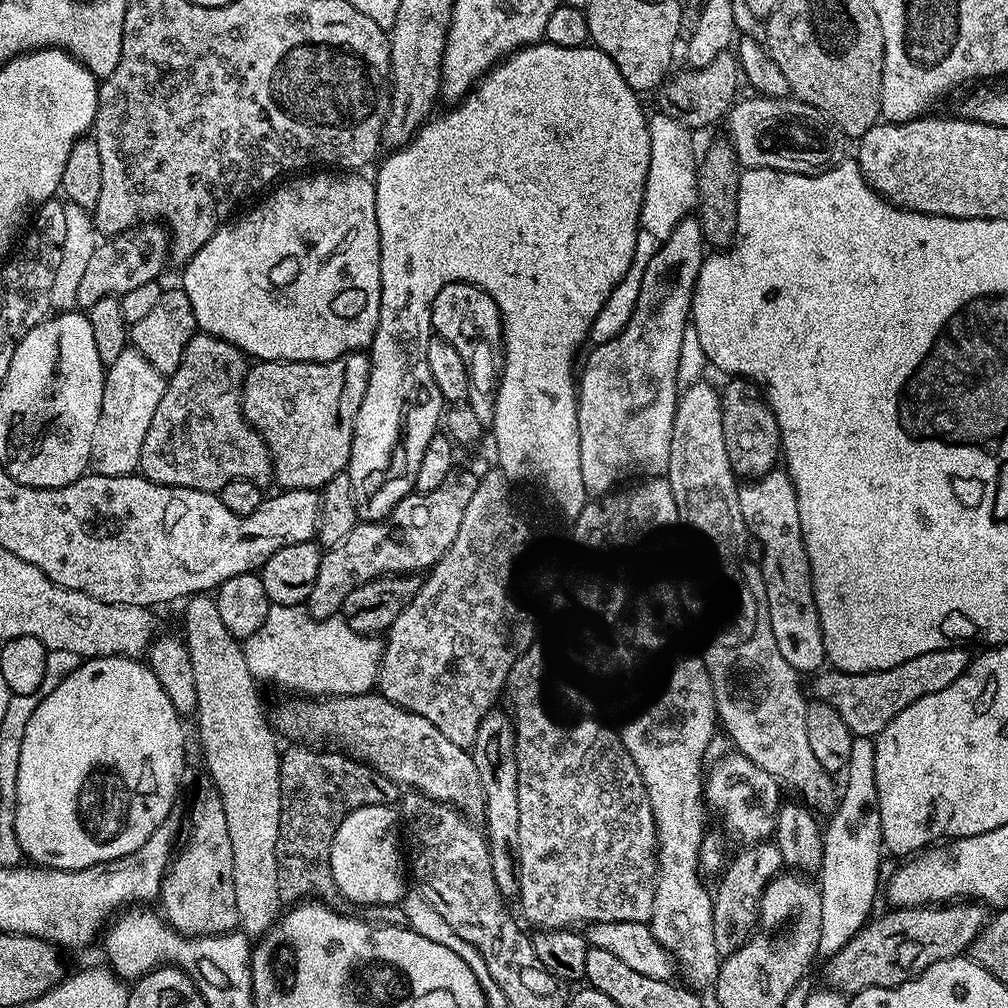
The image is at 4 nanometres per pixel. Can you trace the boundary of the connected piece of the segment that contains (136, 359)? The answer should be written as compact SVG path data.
M131 346L104 373L102 410L98 414L98 426L94 426L94 442L90 446L90 468L97 476L131 476L139 469L142 442L150 439L154 410L162 402L166 376Z

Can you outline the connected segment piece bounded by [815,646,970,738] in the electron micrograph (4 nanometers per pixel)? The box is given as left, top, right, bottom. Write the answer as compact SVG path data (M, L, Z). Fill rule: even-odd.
M953 646L942 650L930 650L930 654L918 654L918 658L910 658L910 662L902 662L902 666L894 666L881 672L842 672L824 670L815 677L815 699L821 704L829 704L838 714L842 714L842 722L855 736L875 738L906 706L918 702L918 698L926 698L926 694L935 694L938 690L946 690L954 678L958 678L968 668L969 653L963 647Z

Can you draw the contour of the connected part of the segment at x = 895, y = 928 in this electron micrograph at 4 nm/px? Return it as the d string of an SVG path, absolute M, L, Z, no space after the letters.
M953 902L947 906L925 906L923 908L898 908L888 910L881 920L869 919L867 924L826 960L824 976L827 987L845 994L855 994L871 988L897 988L902 982L920 976L934 962L949 960L955 956L965 955L971 949L974 938L986 923L985 905L980 902Z

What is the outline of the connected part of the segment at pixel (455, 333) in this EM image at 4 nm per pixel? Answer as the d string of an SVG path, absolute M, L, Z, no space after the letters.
M447 284L438 290L438 294L430 301L430 328L435 335L441 336L466 362L466 374L470 374L470 390L468 391L467 404L470 410L474 410L474 415L478 422L486 426L491 425L494 418L494 406L496 405L496 385L500 378L500 366L502 363L502 337L504 331L500 325L500 311L490 298L481 288L474 284Z

